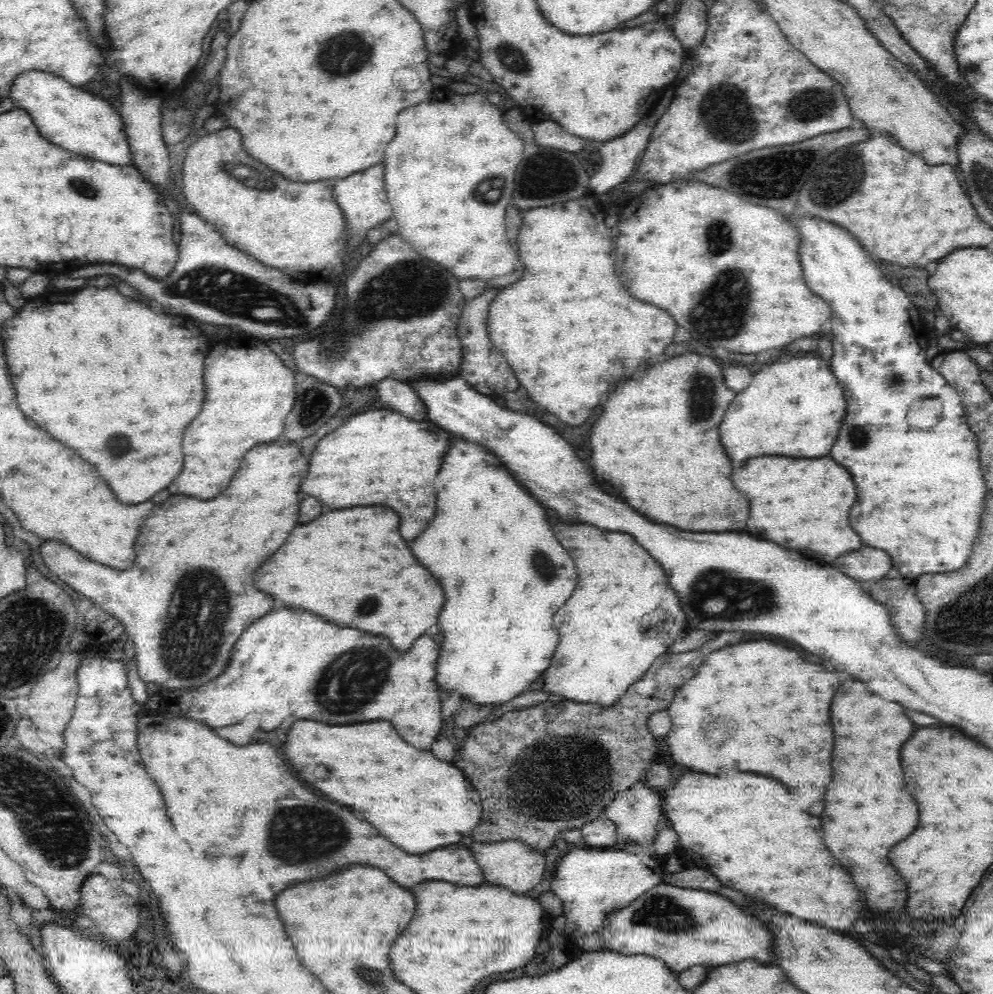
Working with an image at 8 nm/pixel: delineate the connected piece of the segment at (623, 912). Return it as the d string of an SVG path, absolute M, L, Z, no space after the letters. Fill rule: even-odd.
M664 882L650 888L627 907L610 912L601 930L610 951L626 956L644 954L664 961L666 968L682 972L694 965L722 966L754 958L762 964L773 964L773 950L766 954L770 936L746 916L738 912L734 902L722 895L690 889ZM768 956L768 958L766 958Z

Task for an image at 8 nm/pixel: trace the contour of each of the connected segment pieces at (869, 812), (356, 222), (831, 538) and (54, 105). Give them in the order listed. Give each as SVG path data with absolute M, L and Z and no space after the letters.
M846 680L834 700L832 700L832 726L834 726L834 754L832 754L832 782L826 790L826 806L822 812L822 838L824 844L830 848L832 856L850 872L852 880L858 884L858 888L864 892L864 900L872 912L878 916L890 914L888 910L898 912L902 908L902 900L906 900L906 884L898 880L898 872L886 864L886 856L890 854L890 848L898 840L906 840L910 832L918 826L918 808L912 796L904 788L902 770L900 764L900 748L902 744L912 736L914 724L904 716L904 710L900 704L890 704L888 700L882 700L880 696L866 690L862 682Z
M382 162L376 164L374 168L366 168L362 172L357 172L346 176L346 178L334 181L333 195L342 209L345 223L349 226L347 230L347 242L349 242L350 256L366 238L366 232L370 228L381 226L381 223L392 217L392 207L388 201L384 186L384 172L382 172Z
M762 456L748 460L732 474L734 486L750 500L750 534L772 540L780 546L800 550L818 560L836 558L862 546L848 524L848 512L856 500L856 486L850 472L830 458L794 460L788 456Z
M24 72L13 80L8 93L10 100L27 111L34 120L40 136L48 138L52 144L90 156L94 160L106 161L108 164L132 165L133 156L126 133L123 131L123 120L118 108L112 108L100 97L82 92L63 78L48 72Z

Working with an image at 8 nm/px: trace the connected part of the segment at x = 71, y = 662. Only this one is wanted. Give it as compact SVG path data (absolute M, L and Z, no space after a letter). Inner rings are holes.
M66 650L60 664L54 668L54 672L48 672L27 697L30 703L25 714L38 730L54 732L54 734L64 732L64 726L72 716L72 710L75 708L74 700L79 692L76 679L78 664L80 664L80 652Z

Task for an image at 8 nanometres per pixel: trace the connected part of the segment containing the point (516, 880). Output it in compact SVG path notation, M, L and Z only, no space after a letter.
M500 840L500 842L490 842L490 844L474 842L470 850L472 850L476 862L484 868L484 876L486 876L488 884L506 886L512 892L524 894L526 891L532 890L534 886L538 886L544 878L546 857L544 854L540 854L539 850L521 840Z

